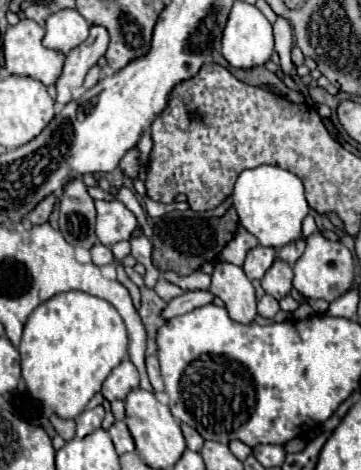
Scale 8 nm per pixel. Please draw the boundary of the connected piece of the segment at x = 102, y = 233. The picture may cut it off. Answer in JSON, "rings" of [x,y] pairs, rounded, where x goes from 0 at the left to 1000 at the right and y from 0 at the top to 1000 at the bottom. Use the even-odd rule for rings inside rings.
{"rings":[[[266,426],[266,502],[288,523],[310,523],[332,511],[360,511],[360,498],[382,481],[377,460],[332,426]]]}

